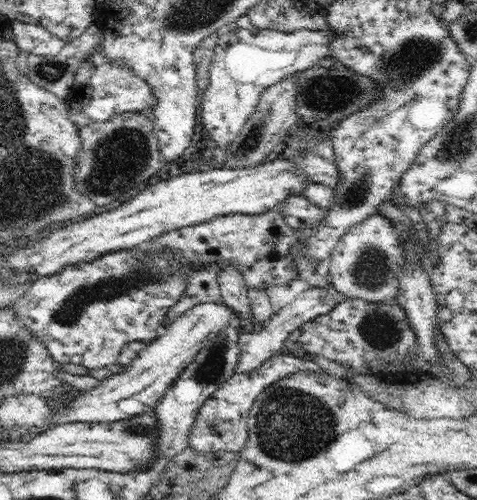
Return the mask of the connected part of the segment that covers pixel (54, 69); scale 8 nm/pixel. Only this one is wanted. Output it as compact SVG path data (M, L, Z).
M94 22L85 32L65 43L57 56L39 56L29 53L27 78L36 88L49 90L61 100L66 100L74 84L73 74L85 54L93 52L102 41L102 30Z

